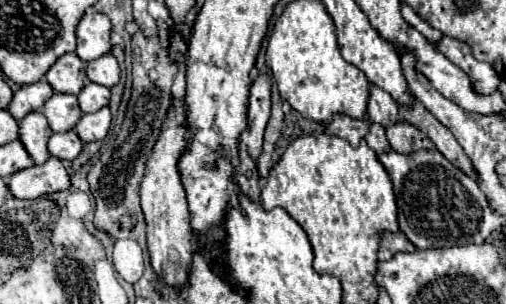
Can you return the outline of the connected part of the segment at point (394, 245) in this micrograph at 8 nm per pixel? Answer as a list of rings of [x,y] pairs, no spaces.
[[[386,232],[384,238],[382,238],[382,242],[380,242],[378,258],[380,260],[390,260],[390,258],[394,258],[394,254],[398,254],[398,252],[410,252],[410,250],[416,250],[416,248],[406,240],[406,236],[402,232],[398,232],[398,234]]]

